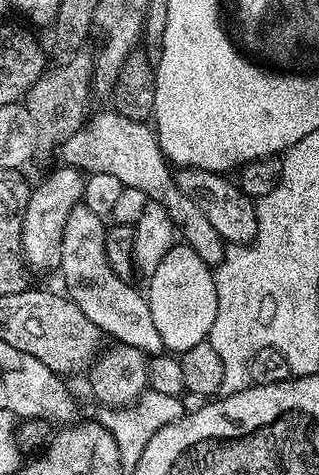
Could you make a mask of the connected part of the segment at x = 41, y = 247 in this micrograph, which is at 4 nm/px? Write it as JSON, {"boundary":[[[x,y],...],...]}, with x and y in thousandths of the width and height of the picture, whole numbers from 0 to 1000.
{"boundary":[[[188,347],[119,394],[91,404],[85,440],[72,448],[72,491],[66,514],[78,526],[78,552],[94,573],[166,571],[191,560],[197,524],[197,482],[210,482],[210,457],[266,417],[270,371],[238,352]]]}

